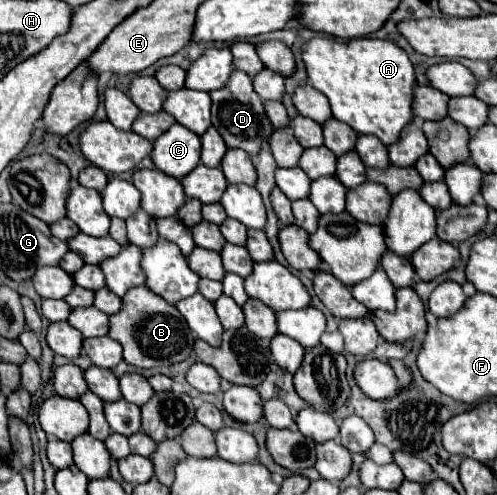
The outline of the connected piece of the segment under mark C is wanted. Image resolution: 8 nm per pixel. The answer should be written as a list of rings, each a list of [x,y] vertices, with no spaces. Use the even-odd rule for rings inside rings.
[[[173,124],[163,136],[153,142],[151,152],[157,170],[181,180],[199,164],[201,140],[195,132],[181,124]]]

